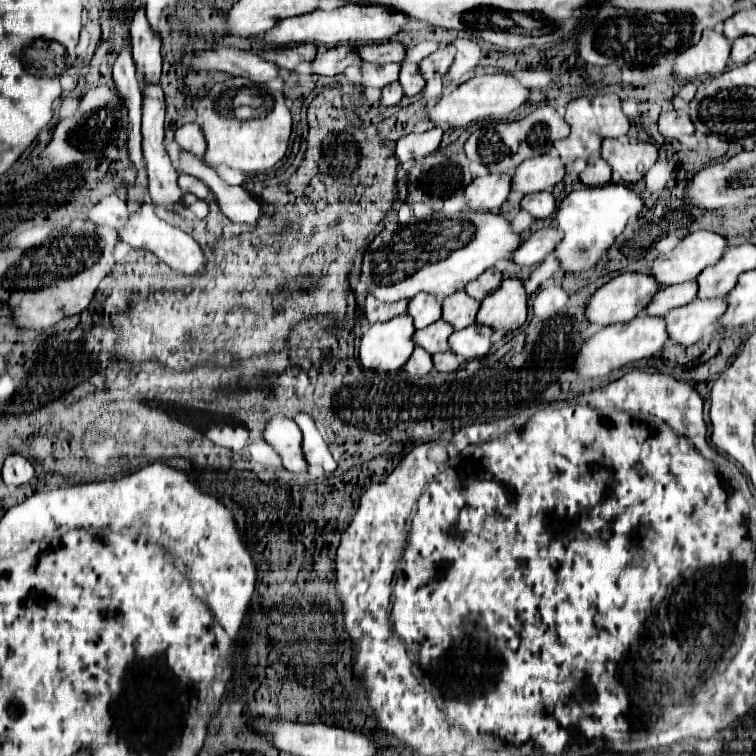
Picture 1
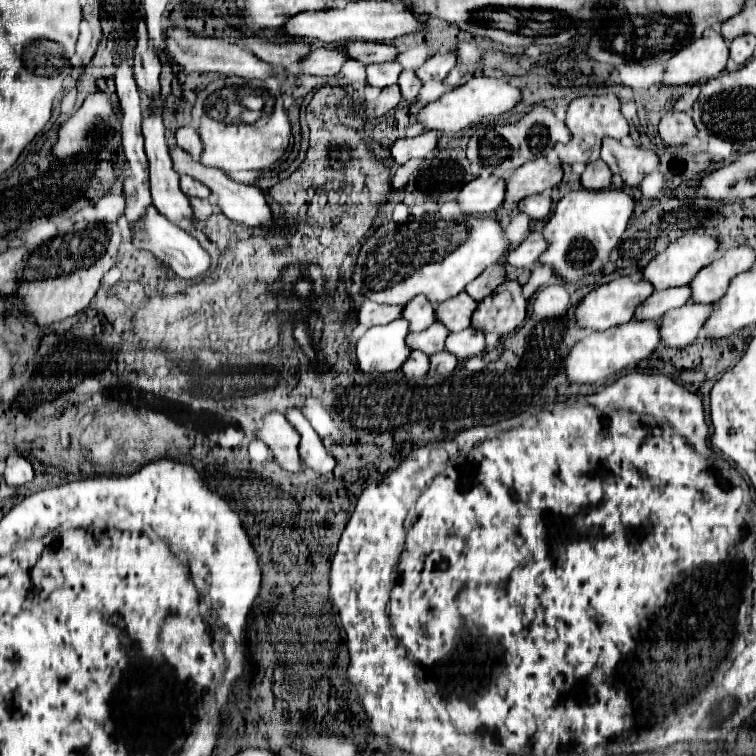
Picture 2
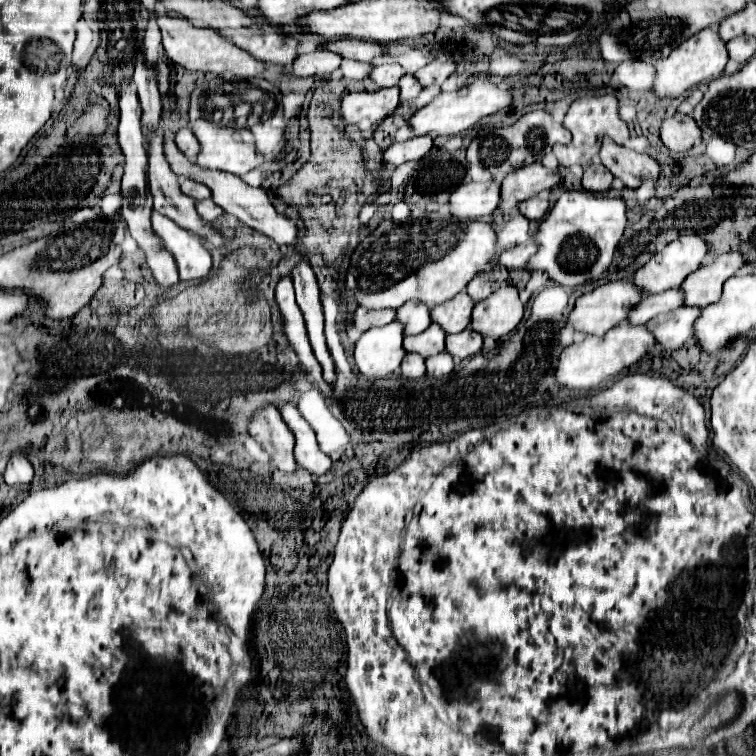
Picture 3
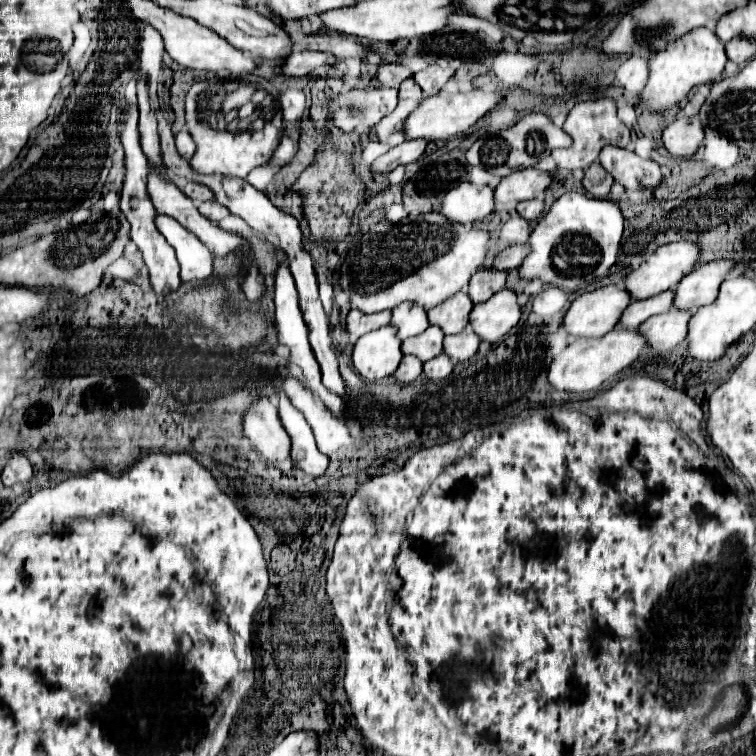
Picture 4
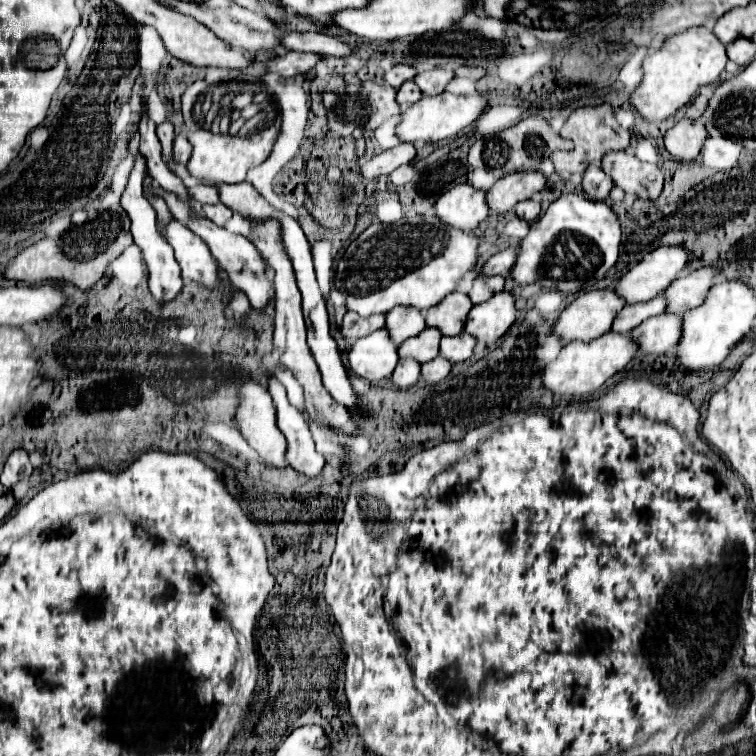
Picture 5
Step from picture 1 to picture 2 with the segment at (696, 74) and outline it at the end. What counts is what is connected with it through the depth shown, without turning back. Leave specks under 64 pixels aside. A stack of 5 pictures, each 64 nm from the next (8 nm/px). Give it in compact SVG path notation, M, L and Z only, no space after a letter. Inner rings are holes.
M704 30L702 38L680 48L670 60L664 62L664 86L696 86L726 70L728 44L714 32Z

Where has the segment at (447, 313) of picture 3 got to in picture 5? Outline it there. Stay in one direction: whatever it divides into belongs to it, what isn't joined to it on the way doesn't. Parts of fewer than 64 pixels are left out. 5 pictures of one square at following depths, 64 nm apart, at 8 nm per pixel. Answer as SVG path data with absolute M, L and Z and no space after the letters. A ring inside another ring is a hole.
M448 294L440 304L428 308L426 326L438 328L444 336L458 336L464 330L464 322L470 310L472 302L466 294Z

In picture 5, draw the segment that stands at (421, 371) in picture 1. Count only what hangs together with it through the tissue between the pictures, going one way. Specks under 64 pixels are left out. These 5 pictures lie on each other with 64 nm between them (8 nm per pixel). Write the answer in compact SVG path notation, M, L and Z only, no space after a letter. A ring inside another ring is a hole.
M402 358L392 374L392 384L394 388L410 388L418 382L418 376L420 376L420 364L416 364L416 360Z

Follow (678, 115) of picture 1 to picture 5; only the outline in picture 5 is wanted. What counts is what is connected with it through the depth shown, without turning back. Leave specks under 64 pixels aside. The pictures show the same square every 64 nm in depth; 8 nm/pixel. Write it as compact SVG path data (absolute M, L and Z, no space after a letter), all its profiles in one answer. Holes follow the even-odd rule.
M684 118L666 132L664 142L666 142L666 150L672 156L684 162L692 162L700 154L706 138L708 138L708 130L700 120Z

